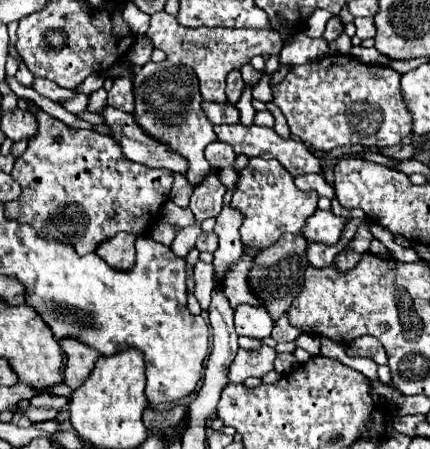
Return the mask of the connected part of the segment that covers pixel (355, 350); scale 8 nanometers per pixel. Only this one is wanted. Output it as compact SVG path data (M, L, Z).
M364 335L364 337L354 339L354 341L346 347L346 355L348 355L348 357L370 357L370 359L374 359L378 365L386 365L386 363L388 363L384 347L380 345L380 341L372 339L370 335Z

